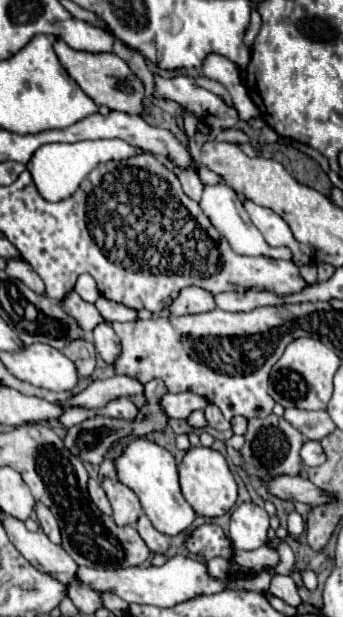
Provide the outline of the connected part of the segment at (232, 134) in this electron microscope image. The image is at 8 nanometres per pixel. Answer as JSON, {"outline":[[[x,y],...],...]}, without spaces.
{"outline":[[[226,129],[226,131],[220,131],[216,135],[216,141],[228,141],[228,143],[248,143],[248,135],[238,131],[238,129]]]}

